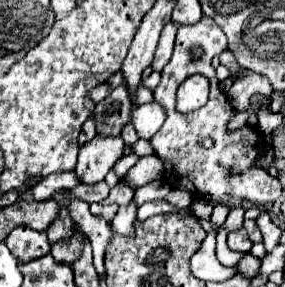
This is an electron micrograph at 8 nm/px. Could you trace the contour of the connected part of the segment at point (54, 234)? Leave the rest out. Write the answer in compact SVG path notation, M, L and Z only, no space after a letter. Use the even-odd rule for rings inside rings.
M61 212L59 218L47 228L49 244L55 244L55 242L59 242L59 240L67 240L67 236L71 236L71 228L75 228L75 222L71 220L69 214Z

